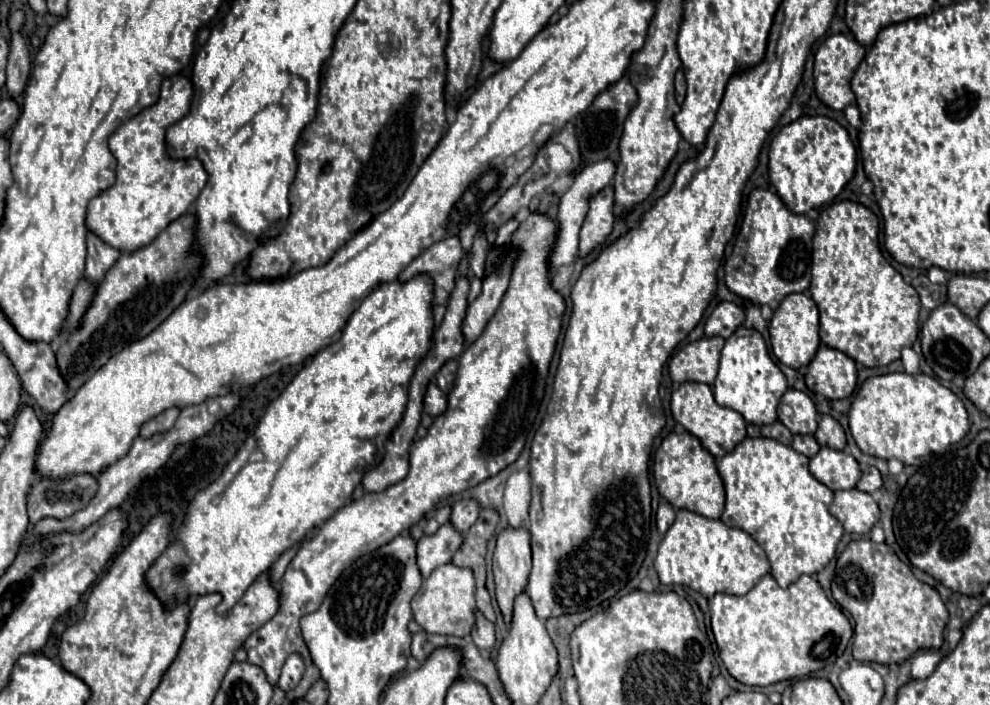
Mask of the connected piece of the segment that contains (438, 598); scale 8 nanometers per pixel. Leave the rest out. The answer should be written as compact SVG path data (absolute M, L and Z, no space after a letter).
M445 563L437 567L429 579L423 581L419 593L411 601L413 619L427 631L437 635L455 635L465 637L473 627L473 611L475 611L475 579L469 569L457 567L453 563Z

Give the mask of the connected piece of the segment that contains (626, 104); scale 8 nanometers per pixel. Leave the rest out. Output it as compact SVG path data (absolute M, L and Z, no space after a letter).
M627 77L619 79L609 87L609 91L603 91L597 95L597 99L575 117L575 135L579 141L579 151L585 163L597 163L601 159L615 159L619 155L619 139L623 131L623 121L627 119L631 107L637 103L637 91L633 91L633 85L629 83Z

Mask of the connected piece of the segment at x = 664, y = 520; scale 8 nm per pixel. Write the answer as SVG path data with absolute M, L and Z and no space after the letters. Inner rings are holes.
M661 501L657 511L657 531L665 533L673 525L673 521L675 521L675 509L667 501Z

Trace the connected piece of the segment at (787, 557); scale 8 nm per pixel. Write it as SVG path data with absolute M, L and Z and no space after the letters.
M745 437L741 445L735 447L735 451L727 453L719 463L717 471L725 485L725 511L721 515L721 521L729 527L739 527L741 531L749 533L761 549L767 553L767 559L771 563L771 575L781 587L791 585L801 575L815 575L825 569L825 565L835 557L837 543L843 535L841 523L829 515L829 505L833 501L833 491L819 483L809 473L809 459L797 451L793 451L787 445L781 445L775 439L765 437Z

